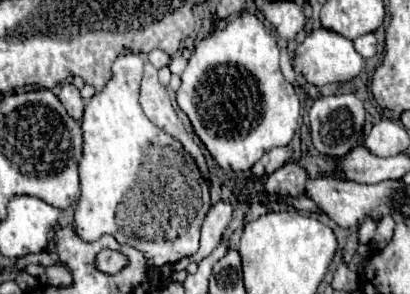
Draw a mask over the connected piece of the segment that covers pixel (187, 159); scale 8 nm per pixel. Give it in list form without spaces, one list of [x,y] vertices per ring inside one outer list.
[[[128,53],[114,61],[112,79],[84,107],[82,117],[82,159],[80,159],[80,199],[74,213],[76,233],[84,241],[94,241],[104,233],[114,235],[120,243],[138,245],[154,263],[184,259],[200,247],[200,225],[210,209],[210,185],[200,173],[194,157],[178,139],[156,127],[140,107],[140,81],[144,75],[146,55]]]

